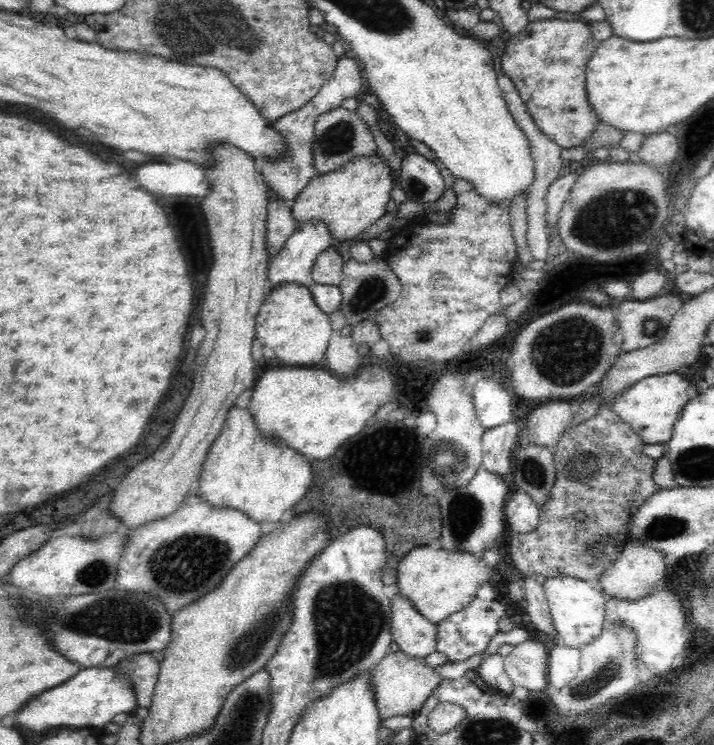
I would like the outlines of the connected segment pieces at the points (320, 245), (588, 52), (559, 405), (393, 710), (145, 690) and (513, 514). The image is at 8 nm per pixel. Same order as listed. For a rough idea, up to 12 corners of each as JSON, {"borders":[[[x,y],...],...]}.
{"borders":[[[324,223],[297,224],[269,260],[269,288],[309,289],[333,242]],[[528,22],[507,40],[504,75],[562,148],[600,123],[586,64],[588,23]],[[568,399],[528,414],[530,443],[554,448],[576,411]],[[389,652],[369,669],[381,719],[413,718],[438,682],[424,658]],[[158,652],[121,658],[110,669],[150,708],[159,678]],[[518,489],[507,496],[505,515],[514,533],[532,532],[538,503]]]}

